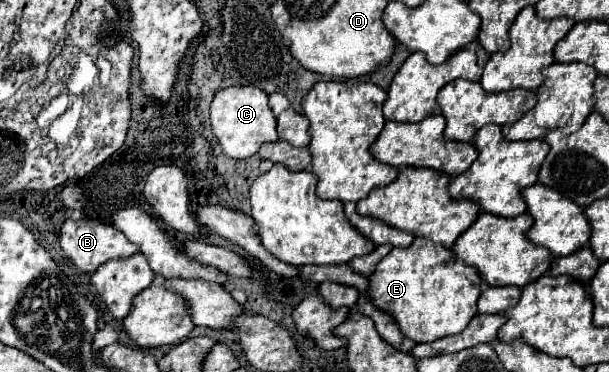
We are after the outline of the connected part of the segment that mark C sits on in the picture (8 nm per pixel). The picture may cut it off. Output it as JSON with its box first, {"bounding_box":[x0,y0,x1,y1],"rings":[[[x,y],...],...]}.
{"bounding_box":[211,86,275,158],"rings":[[[229,86],[217,90],[211,102],[211,132],[229,158],[249,158],[263,142],[275,142],[275,116],[267,106],[267,94],[257,86]]]}

